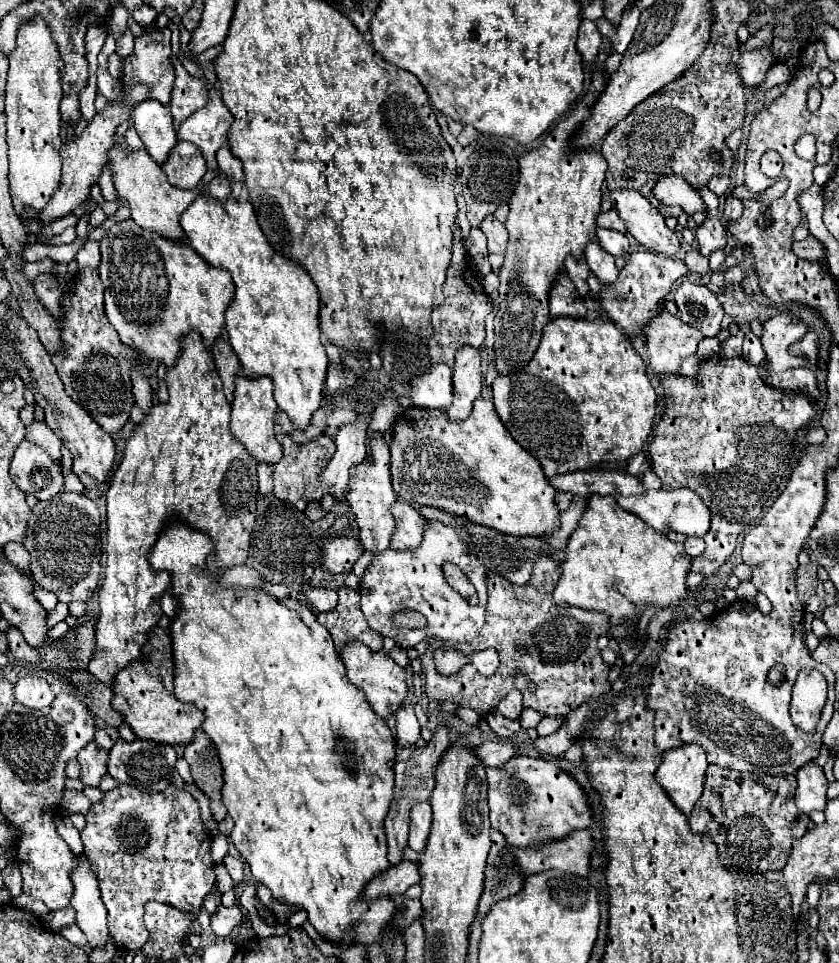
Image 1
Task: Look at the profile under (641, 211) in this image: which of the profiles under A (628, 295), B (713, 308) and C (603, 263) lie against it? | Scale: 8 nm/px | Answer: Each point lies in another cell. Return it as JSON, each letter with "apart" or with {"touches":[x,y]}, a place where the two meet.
{"A":{"touches":[656,252]},"B":"apart","C":"apart"}

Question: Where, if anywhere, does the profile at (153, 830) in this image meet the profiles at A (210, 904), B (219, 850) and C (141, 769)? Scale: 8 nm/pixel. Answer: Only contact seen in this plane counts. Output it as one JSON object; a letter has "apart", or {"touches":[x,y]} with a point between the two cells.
{"A":{"touches":[205,896]},"B":{"touches":[210,853]},"C":{"touches":[142,790]}}

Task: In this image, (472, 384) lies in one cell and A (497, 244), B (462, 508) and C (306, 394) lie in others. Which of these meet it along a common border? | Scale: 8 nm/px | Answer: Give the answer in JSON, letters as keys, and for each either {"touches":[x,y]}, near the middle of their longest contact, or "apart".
{"A":"apart","B":{"touches":[465,418]},"C":"apart"}

